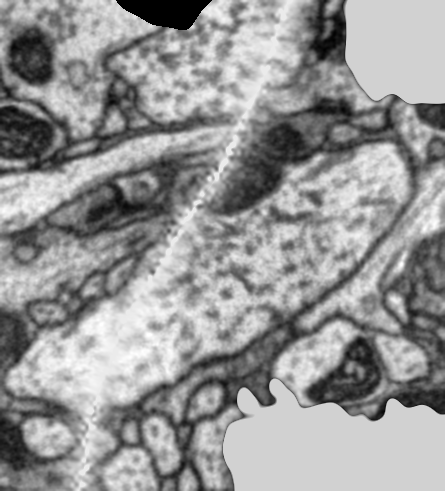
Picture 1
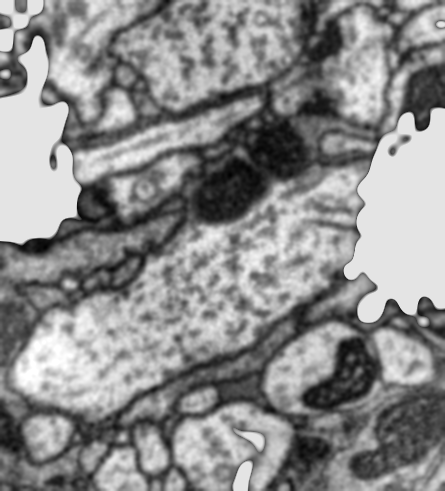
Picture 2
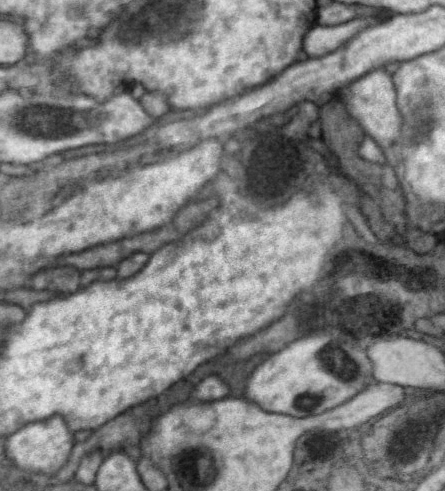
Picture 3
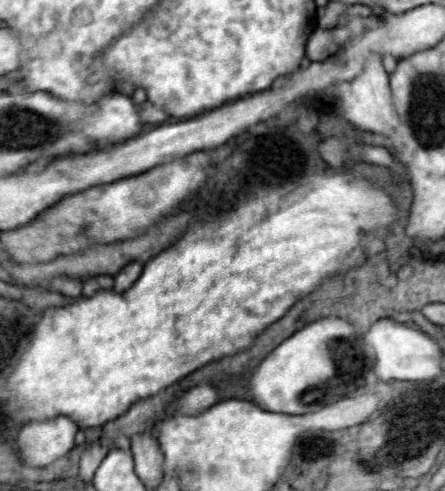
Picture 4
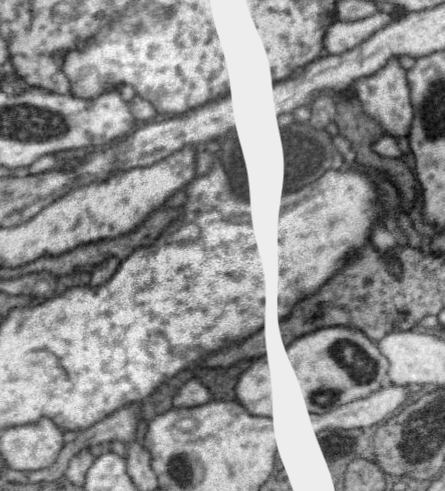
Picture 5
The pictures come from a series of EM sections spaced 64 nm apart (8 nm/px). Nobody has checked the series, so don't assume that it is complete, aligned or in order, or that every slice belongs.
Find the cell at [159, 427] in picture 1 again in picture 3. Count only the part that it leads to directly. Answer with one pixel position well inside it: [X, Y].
[152, 478]

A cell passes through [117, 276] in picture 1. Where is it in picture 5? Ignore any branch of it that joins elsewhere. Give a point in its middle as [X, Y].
[102, 273]

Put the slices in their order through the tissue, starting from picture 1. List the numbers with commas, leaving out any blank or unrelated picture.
1, 2, 4, 5, 3

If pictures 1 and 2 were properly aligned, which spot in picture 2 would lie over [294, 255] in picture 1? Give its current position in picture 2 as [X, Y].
[288, 260]

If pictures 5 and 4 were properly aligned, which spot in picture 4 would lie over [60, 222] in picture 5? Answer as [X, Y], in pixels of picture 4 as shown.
[64, 226]

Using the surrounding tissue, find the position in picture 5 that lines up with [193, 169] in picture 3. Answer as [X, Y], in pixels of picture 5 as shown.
[173, 173]

